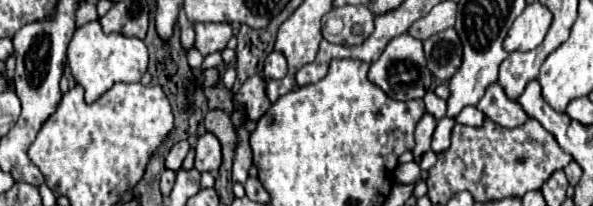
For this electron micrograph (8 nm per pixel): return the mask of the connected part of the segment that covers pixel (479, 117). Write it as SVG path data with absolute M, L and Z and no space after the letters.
M476 106L464 108L464 112L460 112L460 116L458 116L458 122L466 124L466 126L480 126L482 120L484 120L484 114Z

